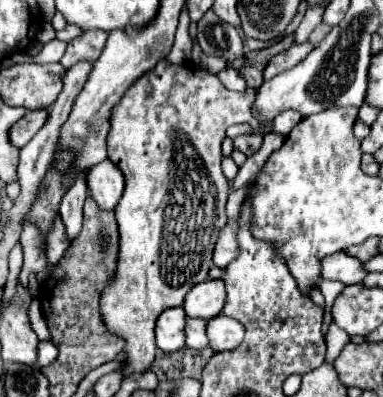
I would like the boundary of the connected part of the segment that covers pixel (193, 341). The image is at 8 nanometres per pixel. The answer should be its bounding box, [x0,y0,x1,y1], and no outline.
[187,319,207,349]

